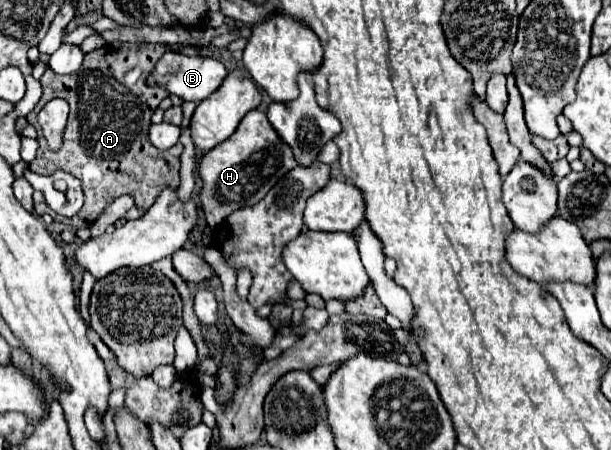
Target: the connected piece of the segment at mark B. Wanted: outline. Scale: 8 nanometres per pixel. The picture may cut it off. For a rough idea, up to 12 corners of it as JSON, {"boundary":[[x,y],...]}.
{"boundary":[[166,52],[148,84],[202,102],[226,78],[216,58]]}

